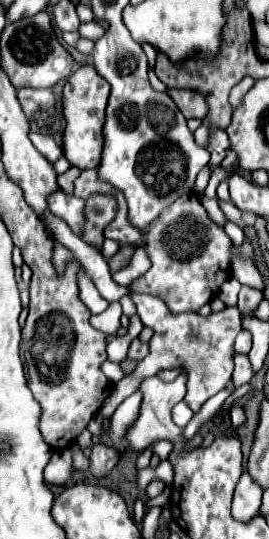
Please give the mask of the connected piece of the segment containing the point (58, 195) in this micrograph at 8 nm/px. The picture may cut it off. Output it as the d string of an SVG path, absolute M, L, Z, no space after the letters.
M57 189L55 193L51 193L51 197L47 197L47 203L49 203L49 211L55 213L57 217L63 217L75 235L81 233L81 227L83 227L83 201L81 199L77 199L75 195L63 193L63 189Z

